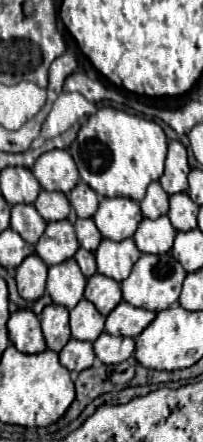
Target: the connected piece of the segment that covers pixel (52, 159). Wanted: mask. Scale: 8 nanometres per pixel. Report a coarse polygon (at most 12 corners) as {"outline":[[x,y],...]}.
{"outline":[[65,149],[43,153],[33,175],[47,191],[69,193],[79,181]]}

